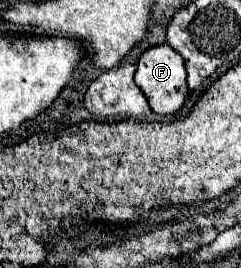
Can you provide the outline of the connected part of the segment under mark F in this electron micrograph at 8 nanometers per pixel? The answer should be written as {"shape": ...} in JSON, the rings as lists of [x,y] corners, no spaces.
{"shape":[[[160,44],[154,48],[148,48],[140,60],[138,60],[138,68],[136,68],[136,76],[134,76],[136,84],[140,86],[140,90],[144,92],[144,96],[148,98],[150,108],[156,114],[176,114],[184,102],[190,96],[190,90],[186,86],[186,68],[182,62],[182,56],[178,56],[168,44]]]}

